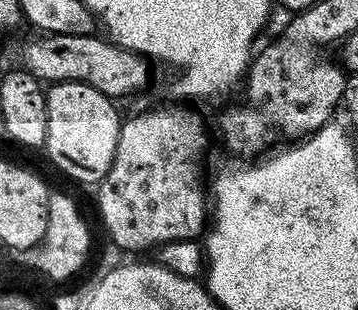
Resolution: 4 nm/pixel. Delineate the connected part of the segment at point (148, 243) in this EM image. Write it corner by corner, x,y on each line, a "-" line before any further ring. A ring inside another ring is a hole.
177,105
145,111
122,122
111,169
96,188
97,209
115,246
125,251
155,249
169,242
196,240
206,230
207,187
201,184
201,158
208,143
200,113

